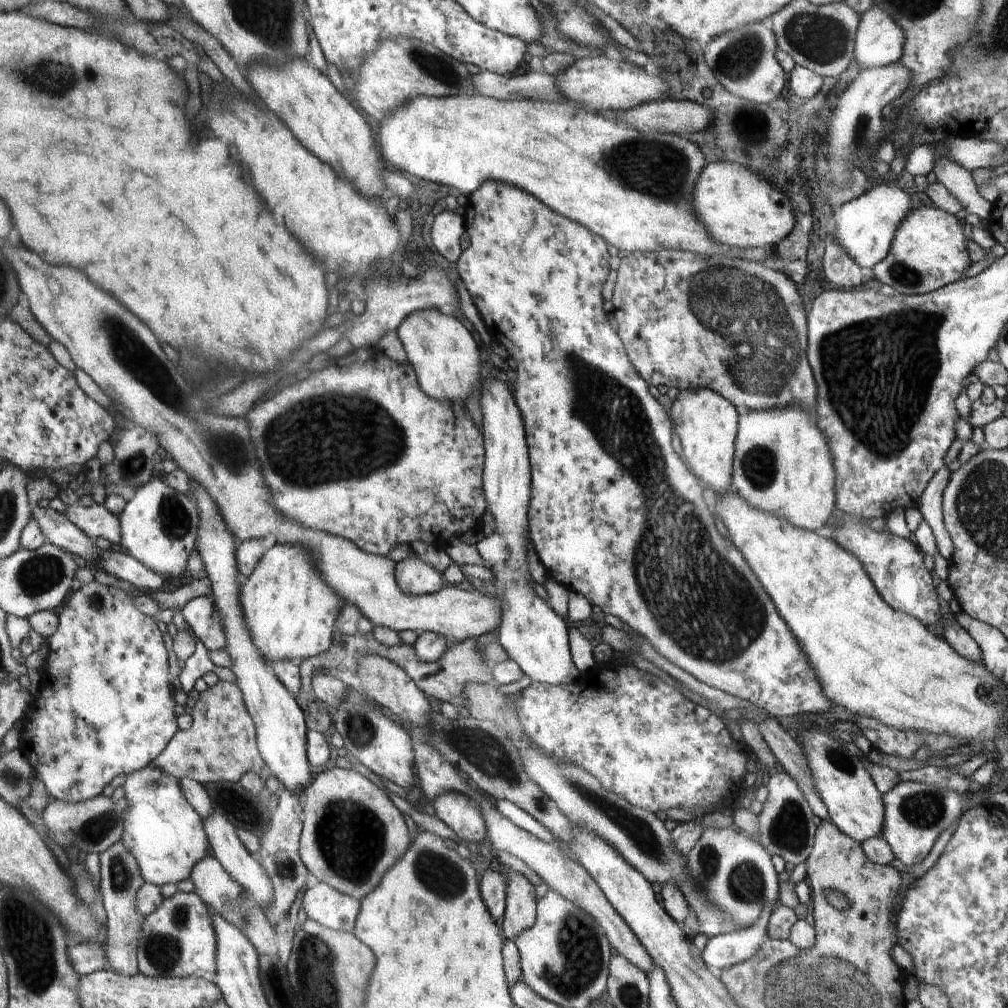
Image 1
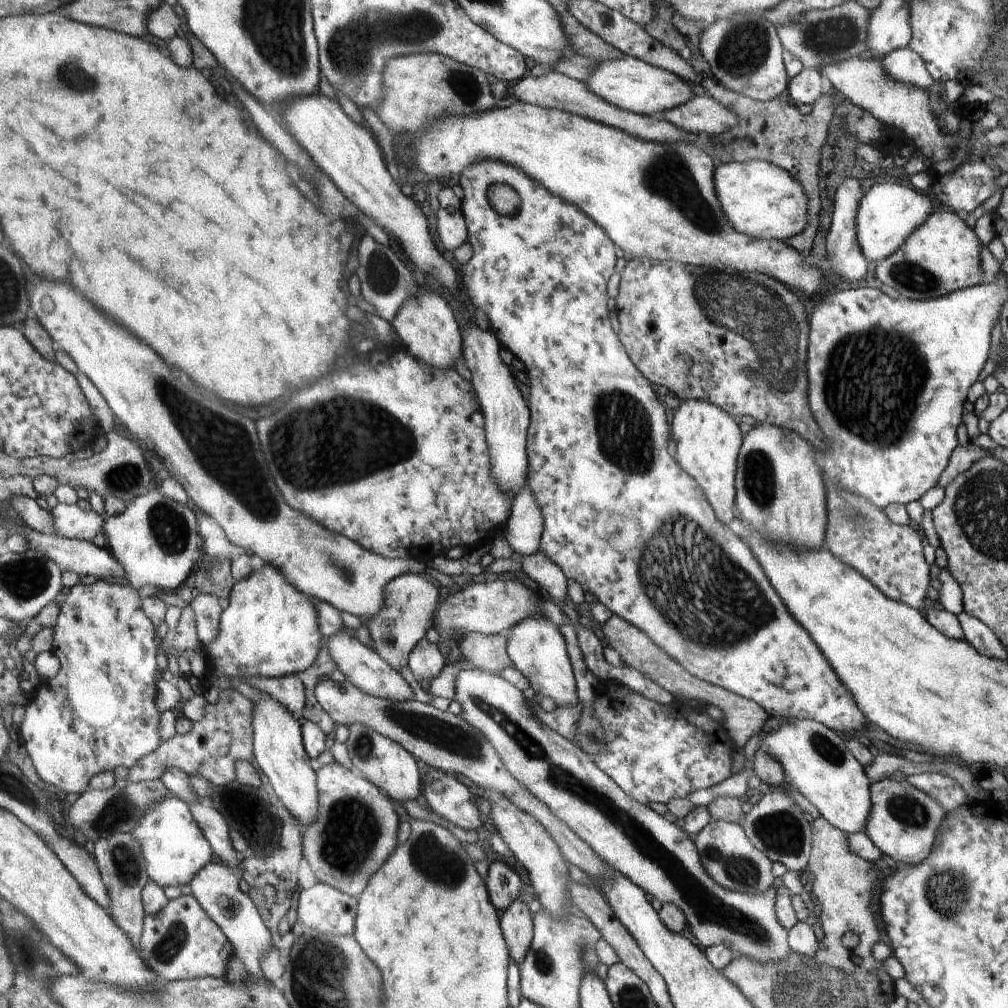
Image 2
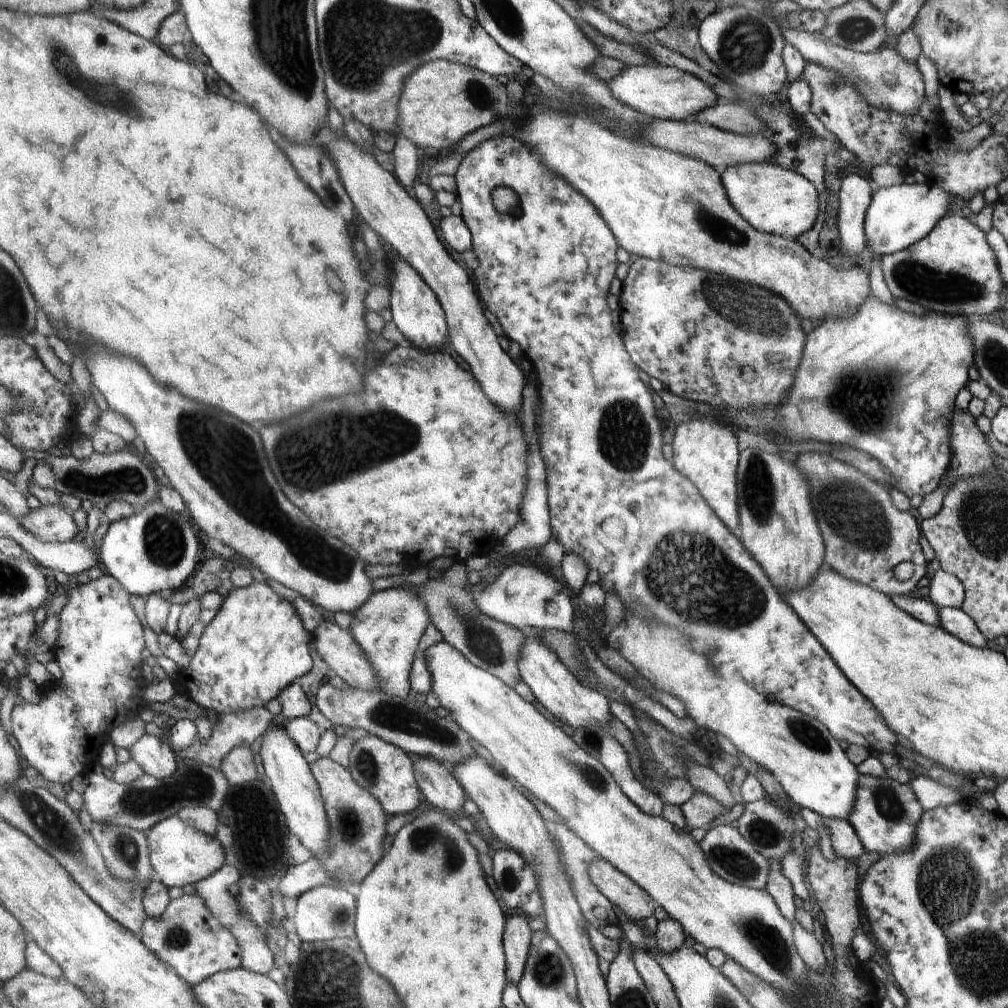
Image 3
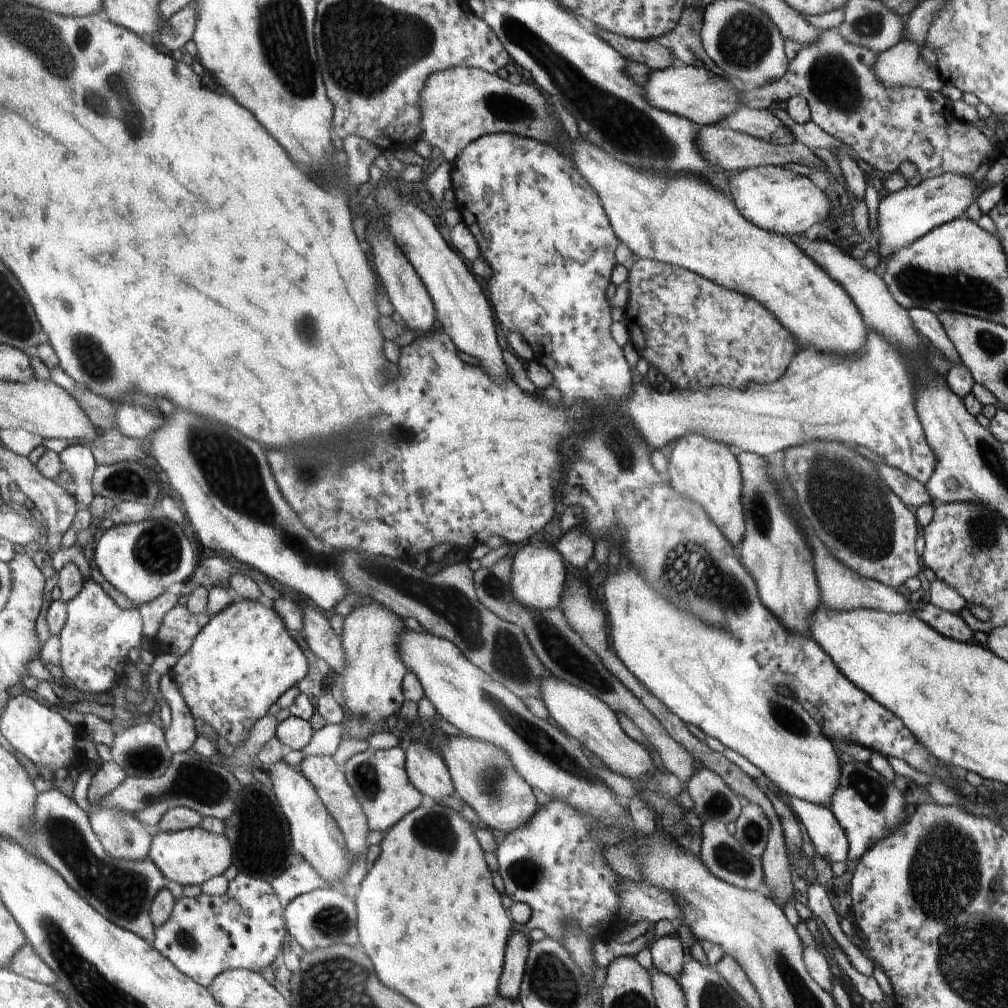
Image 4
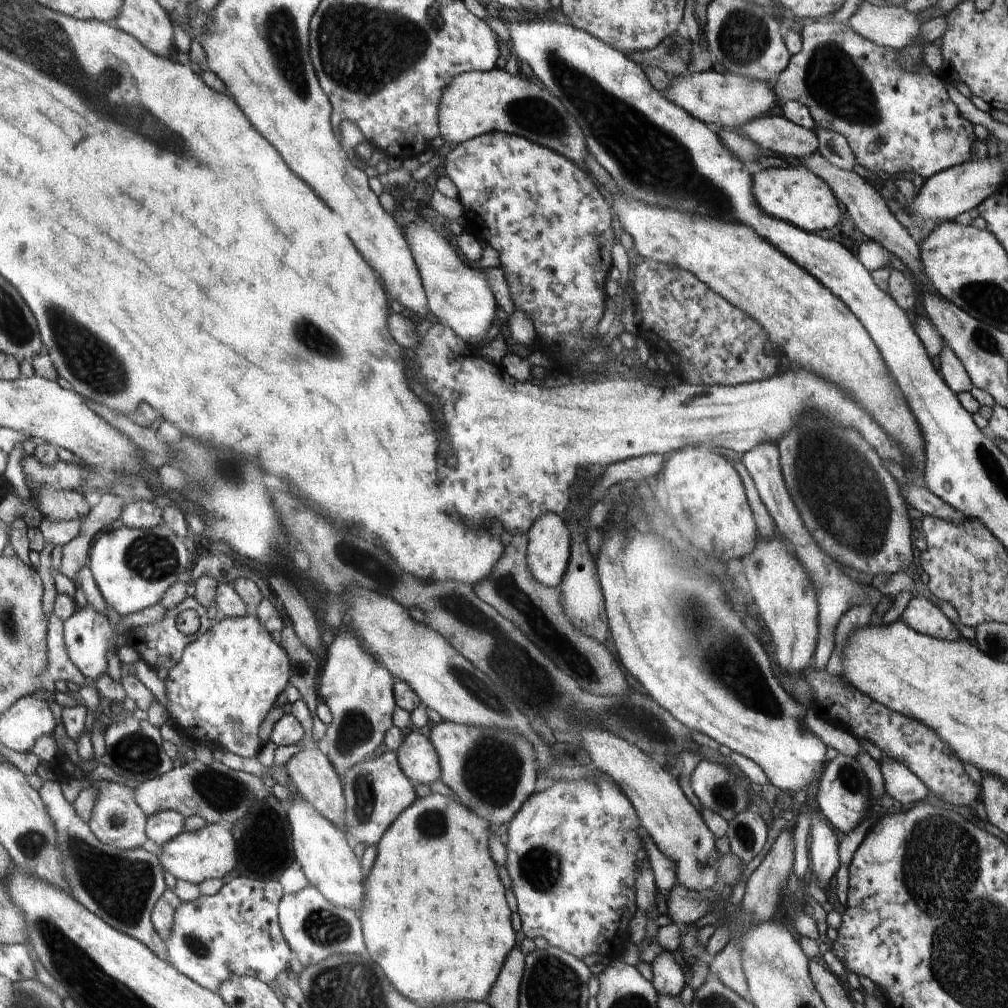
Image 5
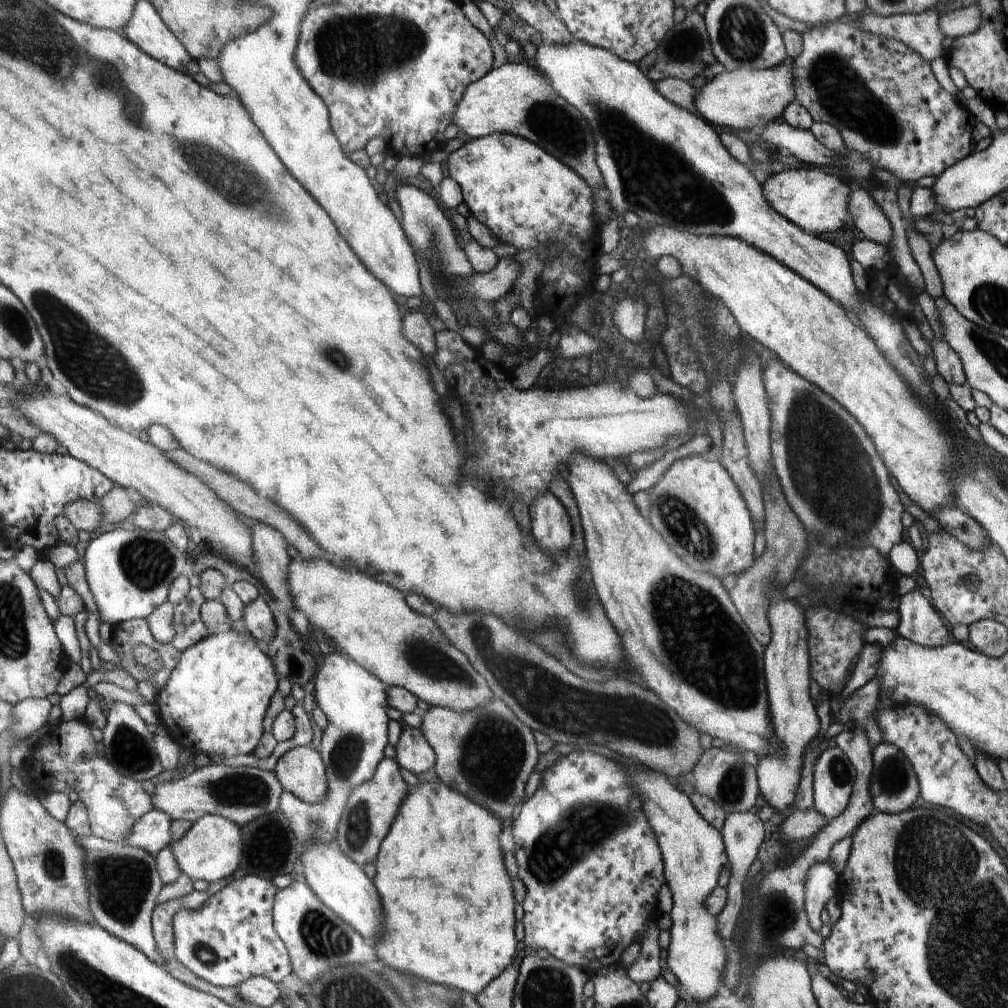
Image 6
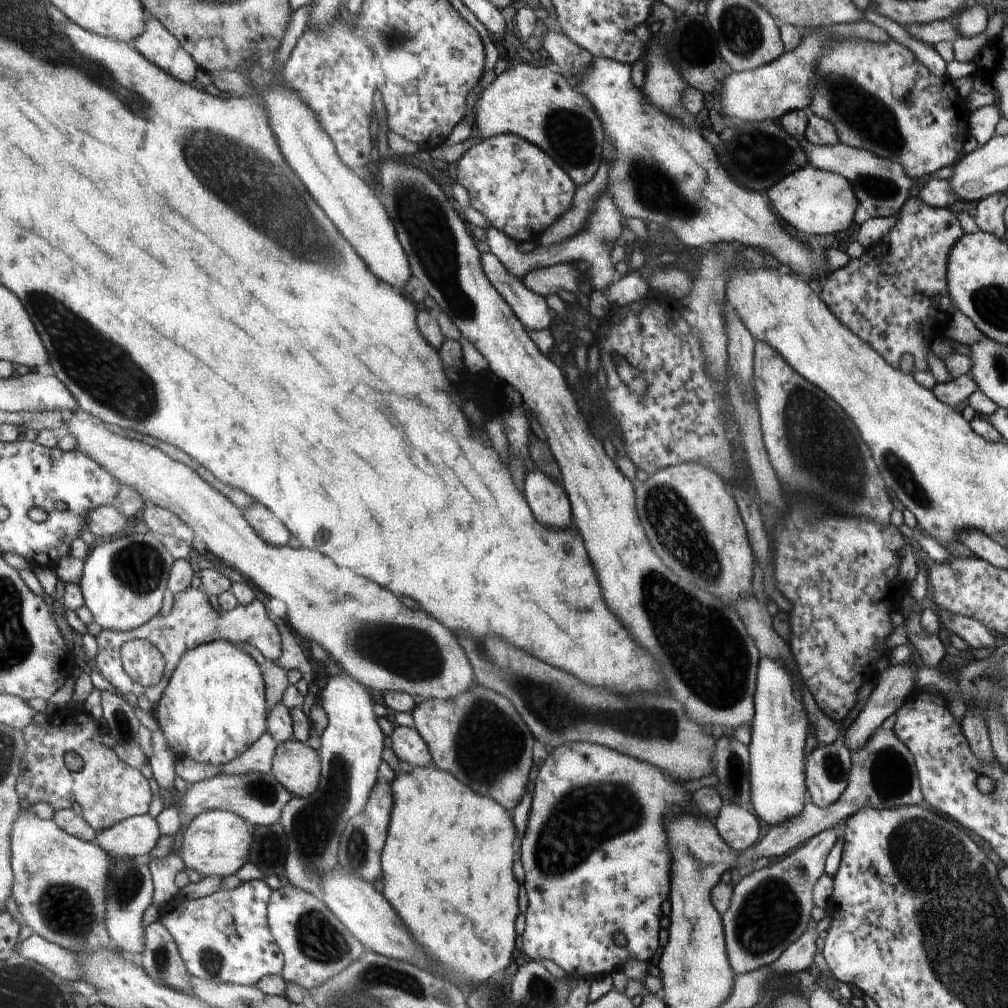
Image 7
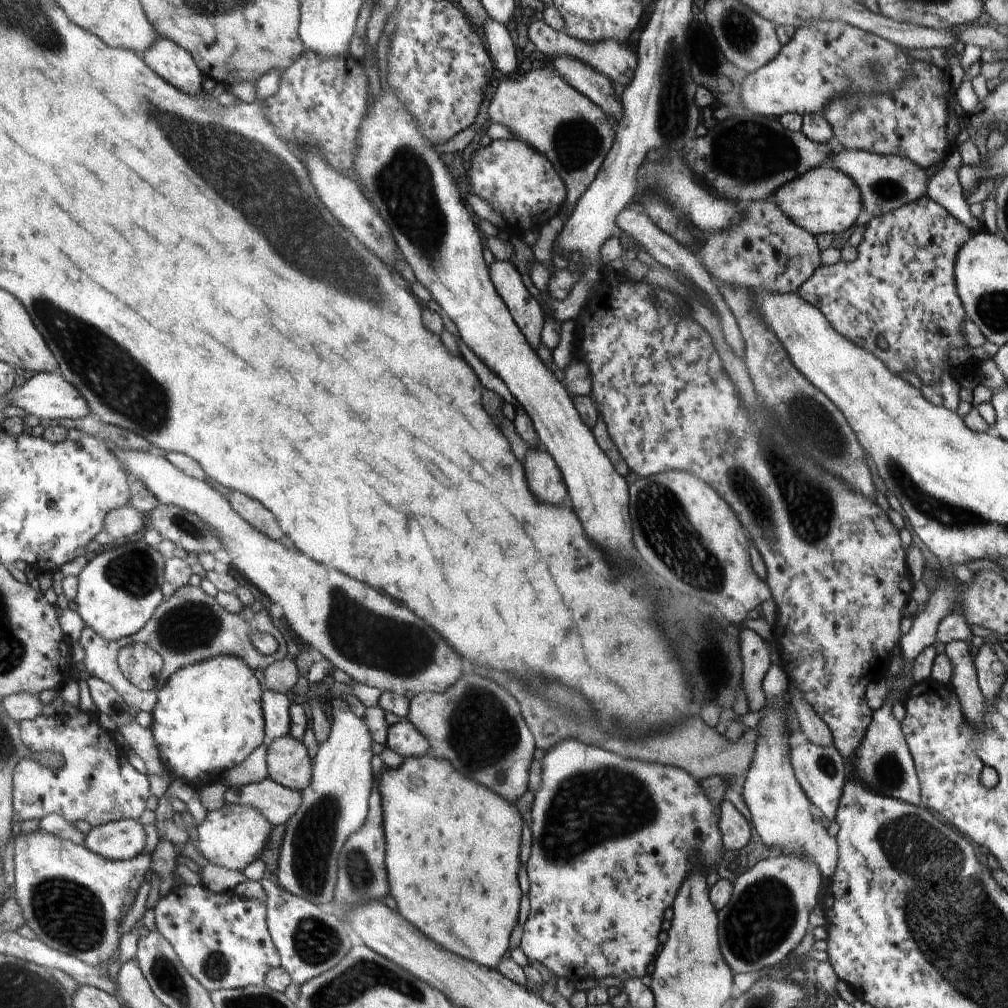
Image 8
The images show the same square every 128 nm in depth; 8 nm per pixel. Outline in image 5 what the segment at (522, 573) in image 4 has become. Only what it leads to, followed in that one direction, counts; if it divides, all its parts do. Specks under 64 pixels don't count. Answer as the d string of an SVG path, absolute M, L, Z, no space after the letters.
M556 512L544 514L528 530L526 562L532 578L542 586L560 584L568 558L572 557L570 542L564 530L564 522Z

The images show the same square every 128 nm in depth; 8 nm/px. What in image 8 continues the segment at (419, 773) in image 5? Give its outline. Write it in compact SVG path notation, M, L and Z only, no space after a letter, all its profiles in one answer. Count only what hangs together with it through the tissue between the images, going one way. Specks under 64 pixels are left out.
M407 718L394 721L394 724L389 726L386 746L404 758L424 756L432 748L425 735Z

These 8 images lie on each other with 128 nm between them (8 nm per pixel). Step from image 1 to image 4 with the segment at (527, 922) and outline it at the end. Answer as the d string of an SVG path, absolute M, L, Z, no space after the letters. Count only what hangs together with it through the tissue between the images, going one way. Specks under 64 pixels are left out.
M517 927L514 934L510 934L506 949L504 973L501 975L502 998L510 998L510 1000L520 998L526 958L529 958L528 938L524 936L523 928Z

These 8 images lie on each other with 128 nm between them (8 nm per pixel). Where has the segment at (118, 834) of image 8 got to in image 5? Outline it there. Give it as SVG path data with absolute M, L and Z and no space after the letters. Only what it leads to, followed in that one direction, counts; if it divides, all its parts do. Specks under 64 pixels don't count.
M173 810L158 812L149 816L148 840L161 848L168 846L172 840L186 831L186 816Z

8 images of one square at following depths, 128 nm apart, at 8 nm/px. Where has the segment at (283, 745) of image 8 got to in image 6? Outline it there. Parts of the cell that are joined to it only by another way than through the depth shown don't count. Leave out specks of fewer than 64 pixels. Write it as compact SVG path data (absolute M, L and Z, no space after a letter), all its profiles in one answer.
M310 746L290 748L278 760L273 773L295 800L320 804L328 794L325 761Z

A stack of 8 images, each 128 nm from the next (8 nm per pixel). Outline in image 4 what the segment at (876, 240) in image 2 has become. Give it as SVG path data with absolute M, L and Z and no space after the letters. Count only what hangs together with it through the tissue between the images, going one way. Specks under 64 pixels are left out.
M941 174L937 177L922 179L915 187L908 185L898 192L889 193L888 196L880 198L876 214L880 259L886 260L886 256L890 256L892 252L896 253L897 250L913 244L938 226L957 219L974 202L976 190L978 190L978 183L973 176Z

